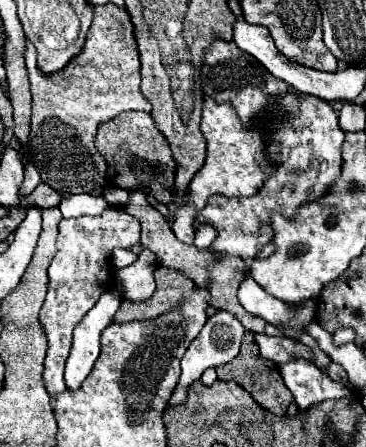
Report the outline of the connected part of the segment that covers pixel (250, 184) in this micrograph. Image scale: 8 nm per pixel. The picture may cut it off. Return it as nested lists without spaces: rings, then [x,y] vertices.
[[[211,99],[203,101],[203,115],[201,115],[201,133],[207,141],[207,157],[203,167],[197,171],[189,185],[189,201],[175,211],[175,221],[171,229],[177,239],[191,245],[193,243],[193,221],[195,211],[207,205],[207,199],[213,195],[223,197],[251,197],[255,195],[265,179],[273,175],[273,163],[269,161],[265,147],[267,147],[267,133],[269,129],[259,127],[255,119],[249,125],[243,125],[231,103],[215,103]]]

